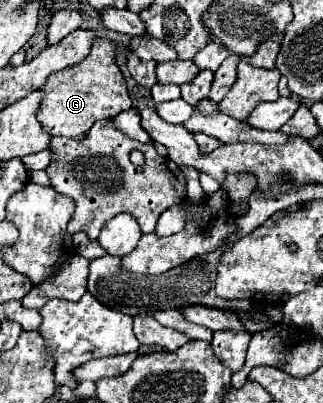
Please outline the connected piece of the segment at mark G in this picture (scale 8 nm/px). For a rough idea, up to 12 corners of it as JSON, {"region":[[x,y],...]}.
{"region":[[95,38],[47,78],[37,120],[83,140],[131,108],[115,46]]}

